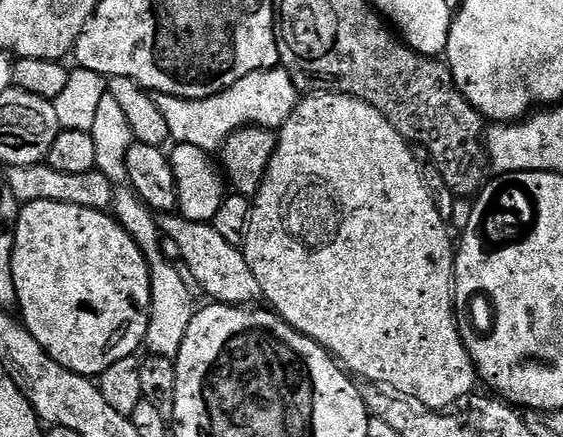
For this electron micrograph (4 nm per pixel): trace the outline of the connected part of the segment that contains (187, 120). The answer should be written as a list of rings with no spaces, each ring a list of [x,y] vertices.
[[[276,68],[247,76],[217,97],[189,101],[168,94],[155,94],[153,99],[169,123],[170,137],[176,143],[191,144],[209,154],[218,151],[236,130],[252,125],[268,130],[282,129],[299,103],[299,92],[286,70]]]

